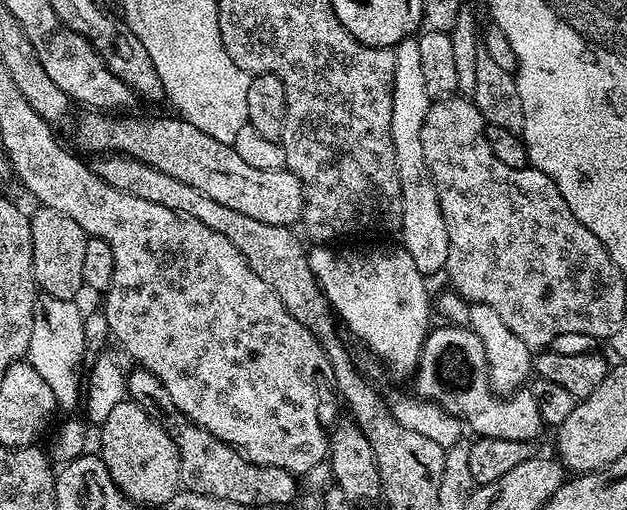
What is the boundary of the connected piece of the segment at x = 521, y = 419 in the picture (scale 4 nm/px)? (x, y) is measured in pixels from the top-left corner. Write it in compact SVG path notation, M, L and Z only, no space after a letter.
M442 325L443 327L431 329L427 338L424 341L423 348L421 349L419 366L416 368L413 374L413 382L415 381L415 391L420 400L433 403L435 406L441 408L442 411L446 411L448 415L452 415L454 419L462 419L464 424L468 428L471 427L476 432L474 433L479 437L501 437L505 441L521 441L522 443L531 443L535 441L535 438L539 435L539 430L544 430L545 424L543 418L539 416L539 410L537 409L537 403L535 401L535 394L529 389L520 389L506 397L500 397L487 386L487 362L485 361L485 349L481 345L481 337L477 337L477 333L472 331L470 327L457 327L452 325Z

